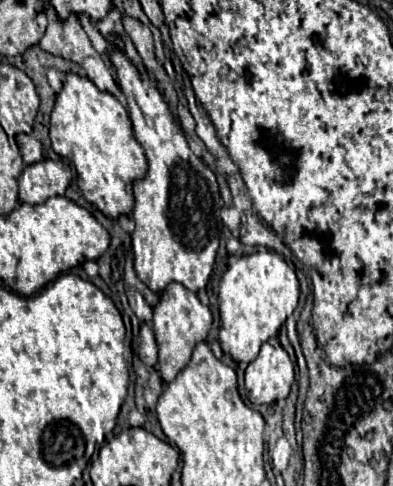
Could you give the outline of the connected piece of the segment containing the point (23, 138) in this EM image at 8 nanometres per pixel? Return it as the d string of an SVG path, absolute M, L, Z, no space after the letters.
M19 134L16 137L16 142L20 152L22 152L24 164L34 164L34 162L40 162L44 158L42 156L42 144L40 144L40 140L36 140L32 135Z

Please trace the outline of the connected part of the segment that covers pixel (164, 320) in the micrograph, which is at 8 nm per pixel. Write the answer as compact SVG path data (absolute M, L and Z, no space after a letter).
M172 282L164 290L158 306L154 308L154 320L152 320L152 330L156 334L158 354L160 354L158 372L160 372L160 378L164 384L170 384L188 366L194 346L202 340L206 340L210 326L212 326L210 308L204 306L194 292L186 290L182 284L176 284L176 282Z

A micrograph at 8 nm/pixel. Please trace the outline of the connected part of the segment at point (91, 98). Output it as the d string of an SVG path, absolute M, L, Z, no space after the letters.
M68 74L50 120L50 140L58 156L70 160L78 174L78 188L84 198L112 220L130 216L134 210L132 184L148 172L144 148L132 132L132 122L120 100L100 92L94 82Z

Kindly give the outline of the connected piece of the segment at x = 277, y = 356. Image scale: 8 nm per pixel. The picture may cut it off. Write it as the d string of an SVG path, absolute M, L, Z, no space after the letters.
M264 344L258 358L248 364L245 370L244 384L248 390L248 398L254 406L258 404L274 404L278 398L286 398L290 394L290 386L294 382L294 364L282 346Z

